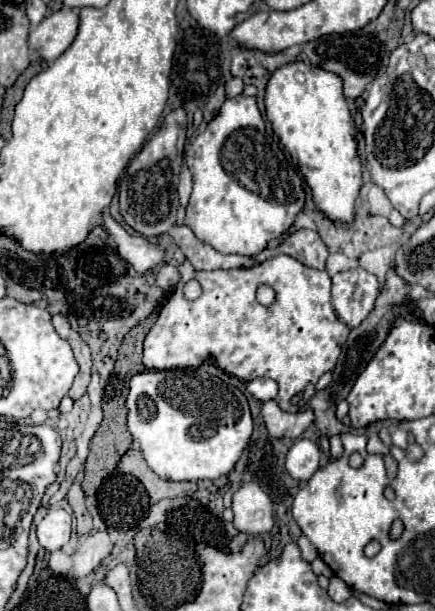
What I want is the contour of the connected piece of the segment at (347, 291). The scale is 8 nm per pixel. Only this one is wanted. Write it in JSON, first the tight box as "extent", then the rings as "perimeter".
{"extent":[331,268,379,328],"perimeter":[[[353,268],[333,276],[331,304],[347,328],[357,328],[373,310],[379,282],[363,268]]]}

